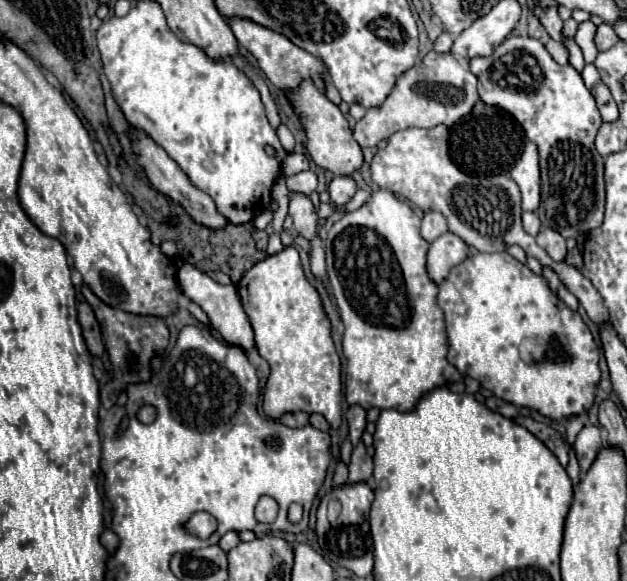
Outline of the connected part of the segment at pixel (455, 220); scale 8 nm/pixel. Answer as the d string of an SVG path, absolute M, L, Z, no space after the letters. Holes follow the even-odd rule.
M478 101L470 115L460 119L450 129L450 133L444 125L436 125L432 129L414 127L392 133L388 137L388 145L380 149L370 163L372 181L380 189L392 191L394 195L414 203L422 211L440 211L448 221L448 229L482 253L504 251L508 245L520 245L526 255L538 259L542 267L550 267L554 273L558 273L560 283L566 285L566 289L578 297L580 305L586 309L588 317L594 323L604 323L610 317L594 285L566 261L552 261L548 253L536 245L536 239L522 229L520 189L506 173L520 159L524 139L524 129L510 113ZM466 165L474 173L486 171L486 175L468 175L462 171L466 169Z

